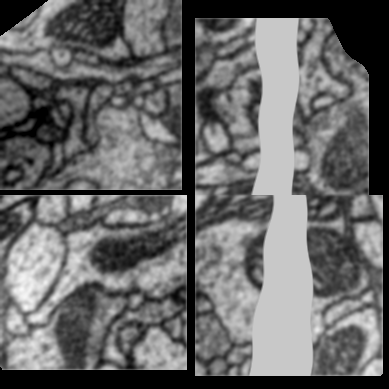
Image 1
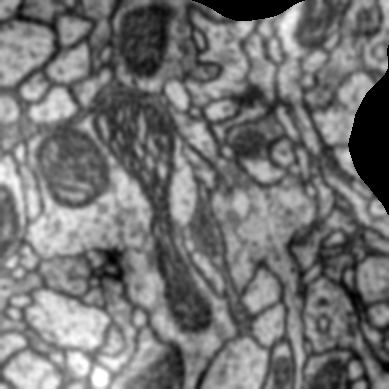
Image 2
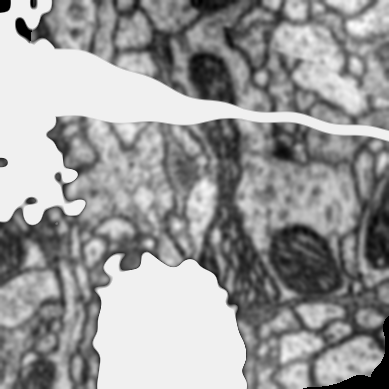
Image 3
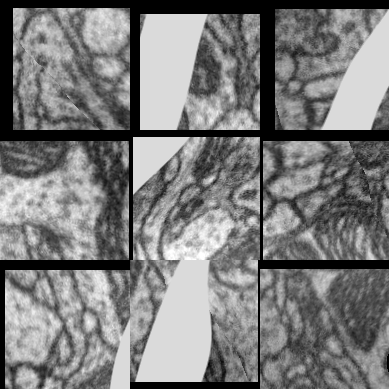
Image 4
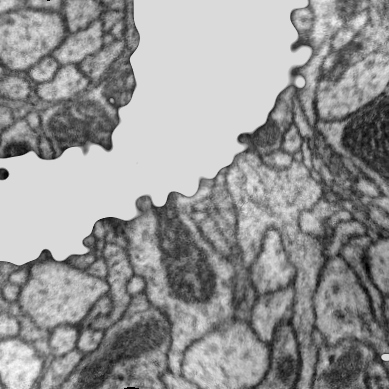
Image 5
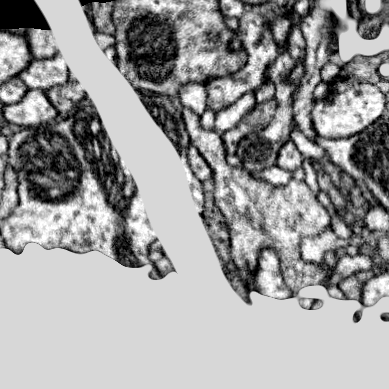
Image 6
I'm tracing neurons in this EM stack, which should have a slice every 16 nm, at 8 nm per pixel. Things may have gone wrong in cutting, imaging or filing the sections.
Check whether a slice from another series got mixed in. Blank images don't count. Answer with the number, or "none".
none

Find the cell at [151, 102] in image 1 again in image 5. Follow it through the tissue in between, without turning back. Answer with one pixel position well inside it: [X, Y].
[292, 142]

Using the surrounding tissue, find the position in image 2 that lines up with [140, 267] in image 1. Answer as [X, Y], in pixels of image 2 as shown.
[162, 291]

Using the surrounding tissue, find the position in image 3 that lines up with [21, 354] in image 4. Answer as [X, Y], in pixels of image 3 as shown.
[303, 33]

